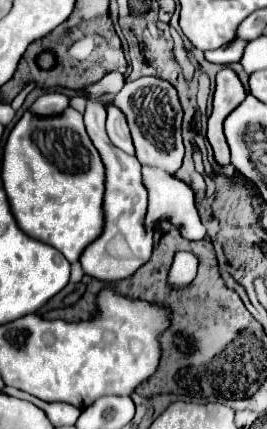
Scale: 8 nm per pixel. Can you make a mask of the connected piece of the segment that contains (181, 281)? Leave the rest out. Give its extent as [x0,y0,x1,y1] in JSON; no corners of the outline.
[167,252,197,288]

